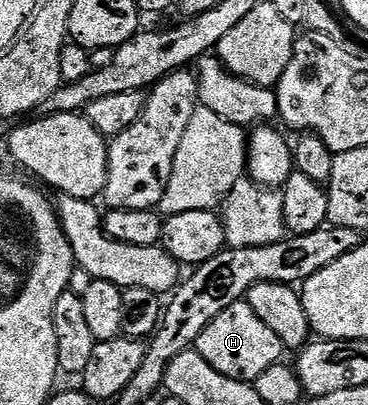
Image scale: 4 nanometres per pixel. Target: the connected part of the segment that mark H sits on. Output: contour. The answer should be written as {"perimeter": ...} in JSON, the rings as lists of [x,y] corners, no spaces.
{"perimeter":[[[247,300],[226,307],[226,311],[222,311],[218,319],[198,335],[194,348],[206,363],[210,363],[210,367],[214,367],[214,371],[249,383],[256,382],[270,367],[281,364],[283,357],[280,356],[286,353],[282,339],[278,339],[278,335],[274,335],[258,315],[254,315],[254,307],[250,307]]]}

